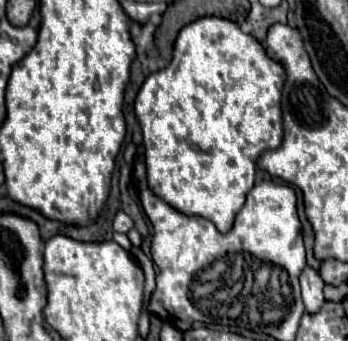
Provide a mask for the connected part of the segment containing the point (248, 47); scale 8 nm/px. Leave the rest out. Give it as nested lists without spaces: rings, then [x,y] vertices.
[[[202,17],[186,25],[176,43],[170,67],[146,77],[134,111],[144,135],[146,179],[150,191],[184,215],[198,215],[228,233],[246,193],[254,185],[254,167],[262,151],[282,143],[280,89],[286,73],[278,63],[266,59],[264,47],[240,31],[236,23],[218,17]]]

